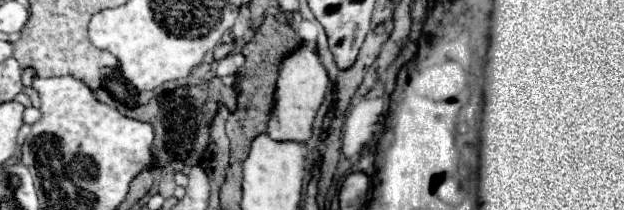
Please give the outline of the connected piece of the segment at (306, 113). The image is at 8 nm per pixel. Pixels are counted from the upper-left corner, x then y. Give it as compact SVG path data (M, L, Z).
M307 45L285 57L281 63L281 73L275 91L275 109L269 121L267 135L273 141L297 141L297 143L309 141L313 135L313 119L325 99L327 87L329 87L327 71L319 55L311 51Z

